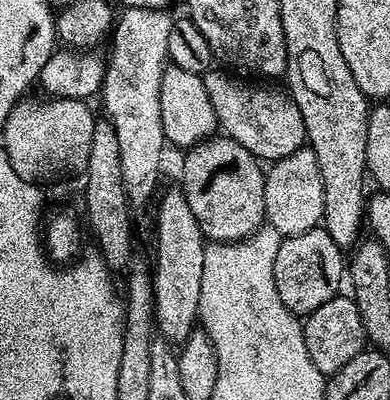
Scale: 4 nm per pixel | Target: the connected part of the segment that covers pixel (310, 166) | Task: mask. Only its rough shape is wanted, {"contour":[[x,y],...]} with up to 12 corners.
{"contour":[[308,146],[265,172],[265,220],[281,237],[324,221]]}

